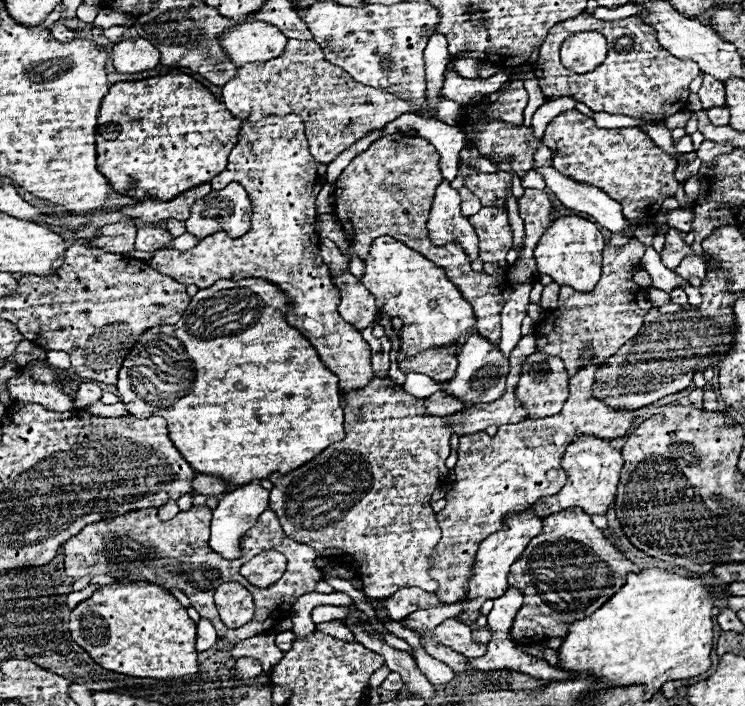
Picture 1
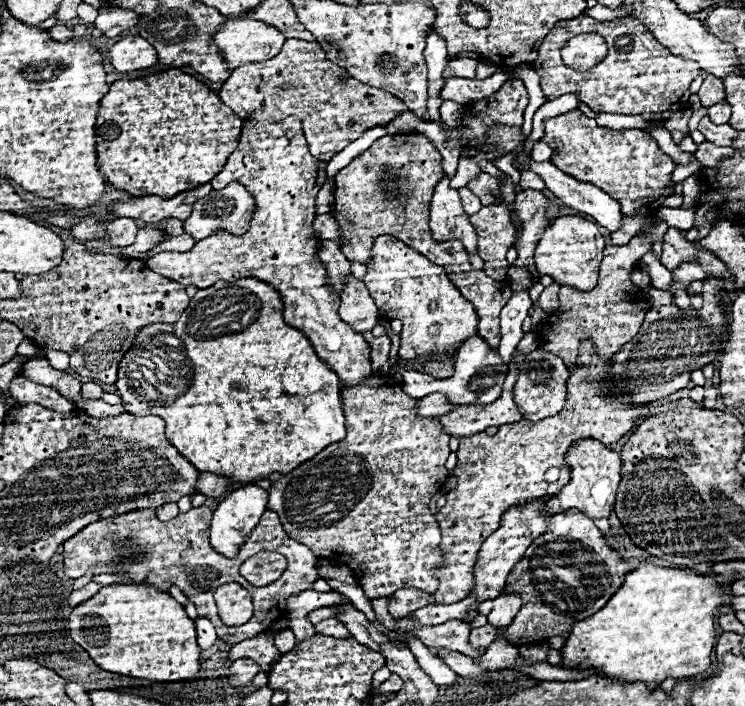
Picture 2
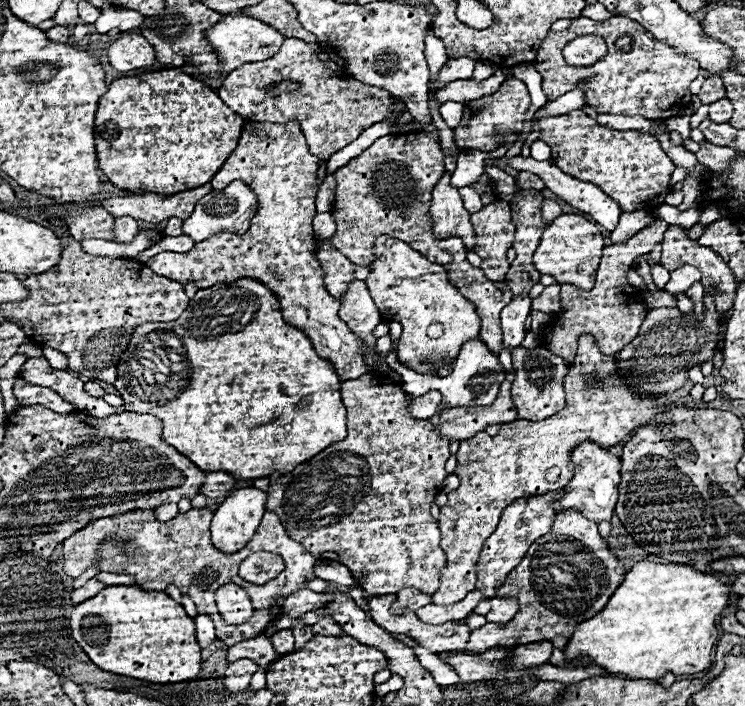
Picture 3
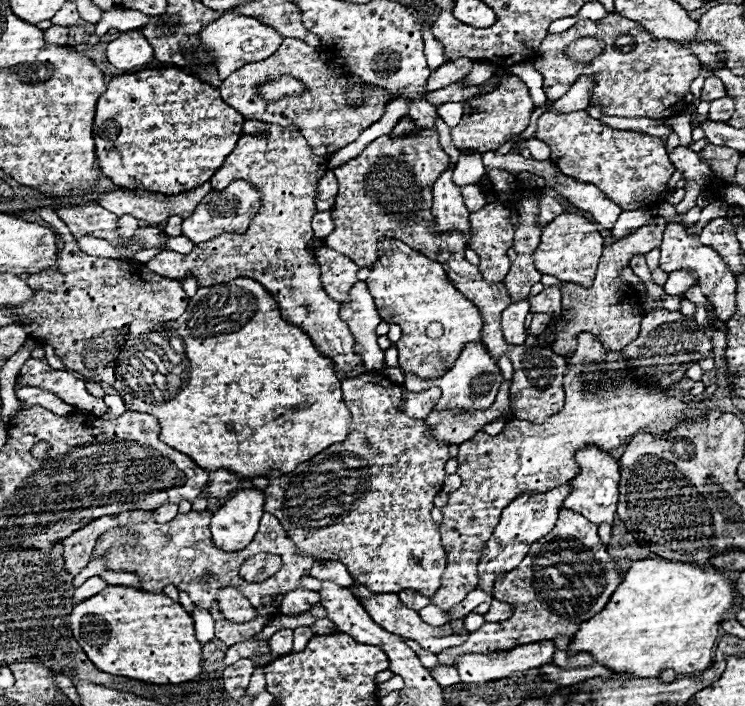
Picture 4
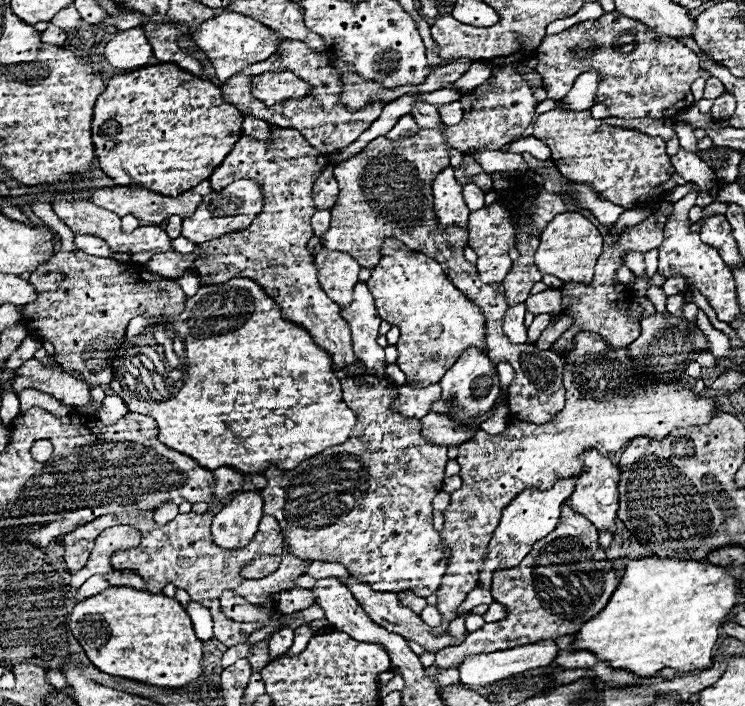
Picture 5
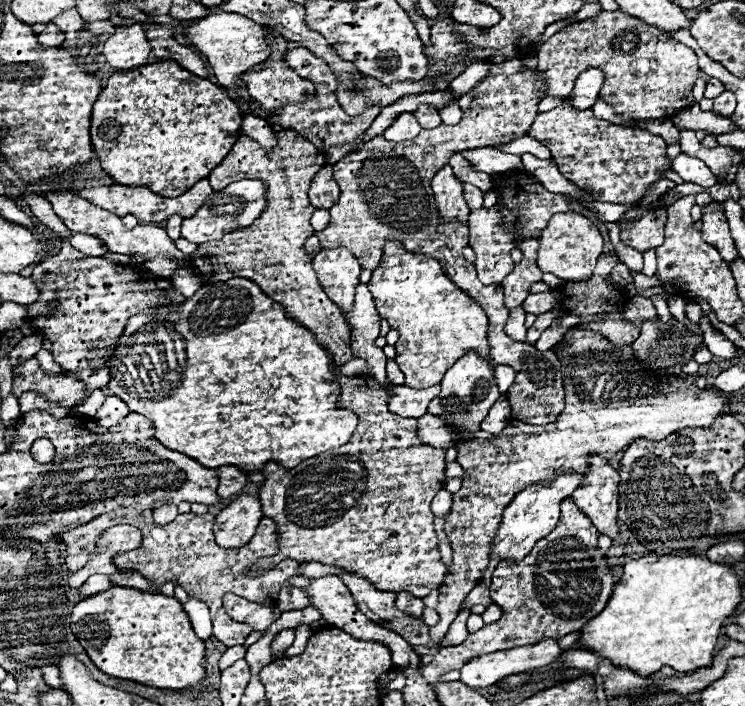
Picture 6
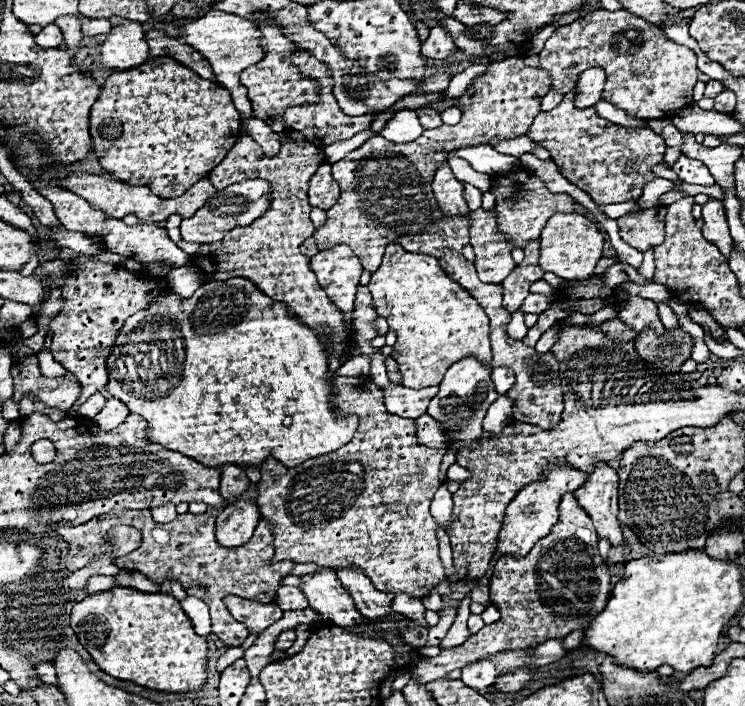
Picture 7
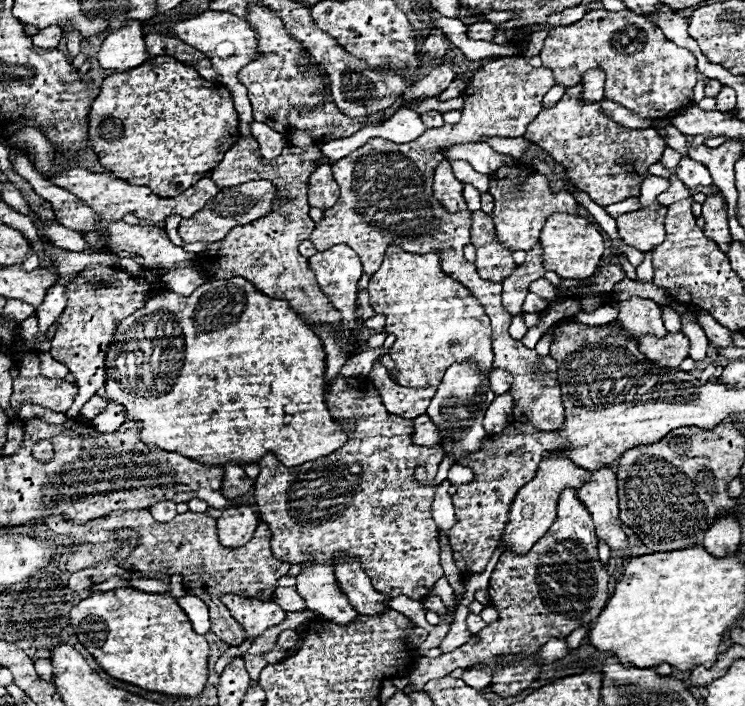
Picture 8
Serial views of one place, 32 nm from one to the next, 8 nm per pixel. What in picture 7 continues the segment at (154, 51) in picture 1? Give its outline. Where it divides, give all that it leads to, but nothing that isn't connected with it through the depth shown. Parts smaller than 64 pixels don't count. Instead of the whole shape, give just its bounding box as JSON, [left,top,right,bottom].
[102,22,148,70]

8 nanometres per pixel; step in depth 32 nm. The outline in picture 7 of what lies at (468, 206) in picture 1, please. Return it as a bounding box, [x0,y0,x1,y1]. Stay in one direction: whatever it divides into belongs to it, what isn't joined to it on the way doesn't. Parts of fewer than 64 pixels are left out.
[464,184,482,210]

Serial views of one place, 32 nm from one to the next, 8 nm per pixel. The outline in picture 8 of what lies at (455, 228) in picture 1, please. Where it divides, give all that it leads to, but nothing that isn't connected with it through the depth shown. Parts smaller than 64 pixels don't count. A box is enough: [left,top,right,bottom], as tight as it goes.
[434,160,468,212]

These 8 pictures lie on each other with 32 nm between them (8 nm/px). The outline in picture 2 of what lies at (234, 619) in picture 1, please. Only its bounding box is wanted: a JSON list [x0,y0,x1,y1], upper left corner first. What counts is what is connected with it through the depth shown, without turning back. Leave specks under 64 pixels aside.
[214,584,254,626]

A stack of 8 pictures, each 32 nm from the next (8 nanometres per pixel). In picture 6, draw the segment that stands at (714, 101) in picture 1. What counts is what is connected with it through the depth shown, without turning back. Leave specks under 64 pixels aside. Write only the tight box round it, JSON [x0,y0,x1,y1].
[704,78,726,98]

